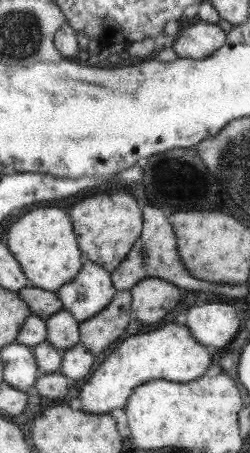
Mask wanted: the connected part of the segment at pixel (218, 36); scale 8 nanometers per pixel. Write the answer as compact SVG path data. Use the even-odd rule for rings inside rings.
M207 22L182 24L174 31L176 38L171 48L177 58L192 60L209 58L226 41L226 33L216 24Z

